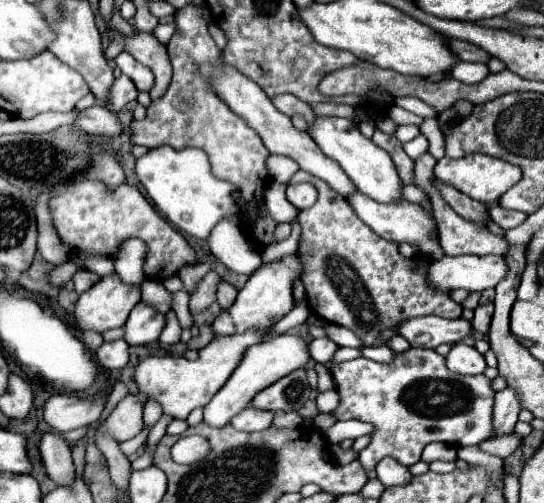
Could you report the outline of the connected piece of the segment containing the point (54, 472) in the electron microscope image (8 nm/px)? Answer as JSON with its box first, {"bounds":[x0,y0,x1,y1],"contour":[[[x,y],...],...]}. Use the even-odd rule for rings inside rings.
{"bounds":[41,431,75,485],"contour":[[[45,431],[41,437],[41,457],[47,467],[47,475],[59,485],[73,485],[75,467],[71,459],[71,449],[61,435]]]}

